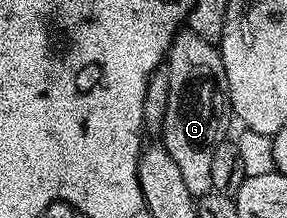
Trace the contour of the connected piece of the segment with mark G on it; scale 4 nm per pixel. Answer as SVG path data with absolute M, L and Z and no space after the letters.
M188 31L178 32L167 54L170 73L170 98L167 101L166 119L159 137L165 149L175 159L183 174L183 183L195 199L212 190L211 155L215 147L226 140L231 122L227 71L223 67L221 50L214 42Z

